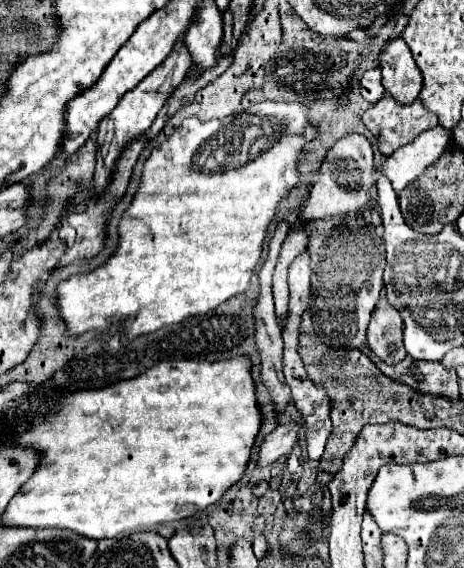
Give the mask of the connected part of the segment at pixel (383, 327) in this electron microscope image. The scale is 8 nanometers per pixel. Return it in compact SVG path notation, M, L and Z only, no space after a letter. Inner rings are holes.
M382 297L372 313L368 327L368 347L384 363L400 363L406 357L402 345L402 319L394 307Z

